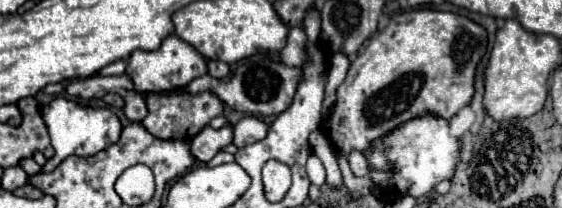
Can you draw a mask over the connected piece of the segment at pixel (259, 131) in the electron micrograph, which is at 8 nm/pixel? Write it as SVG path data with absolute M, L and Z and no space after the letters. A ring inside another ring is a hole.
M247 116L247 118L243 118L243 120L239 120L235 124L233 144L237 148L243 148L247 144L259 142L259 140L263 140L267 136L267 130L269 130L269 126L263 120L259 120L255 116Z

